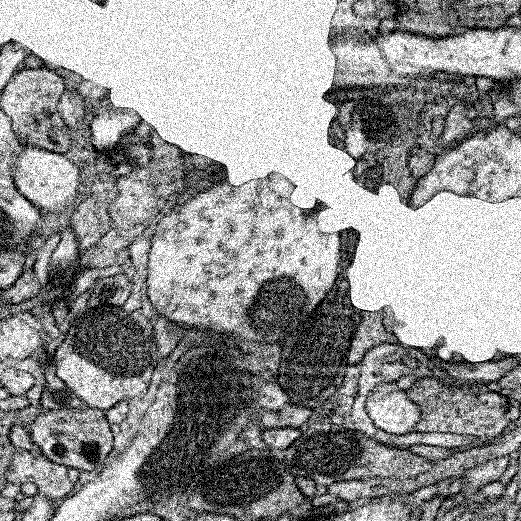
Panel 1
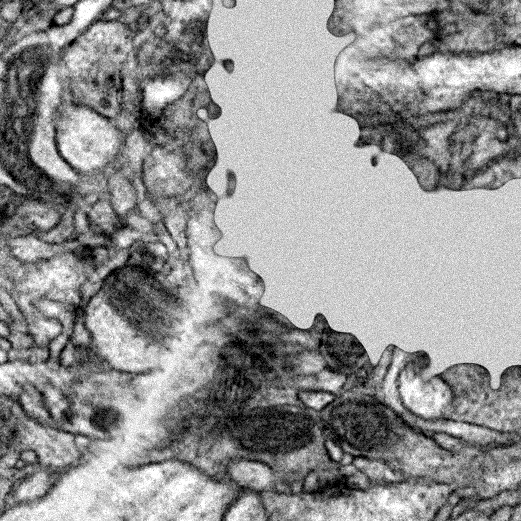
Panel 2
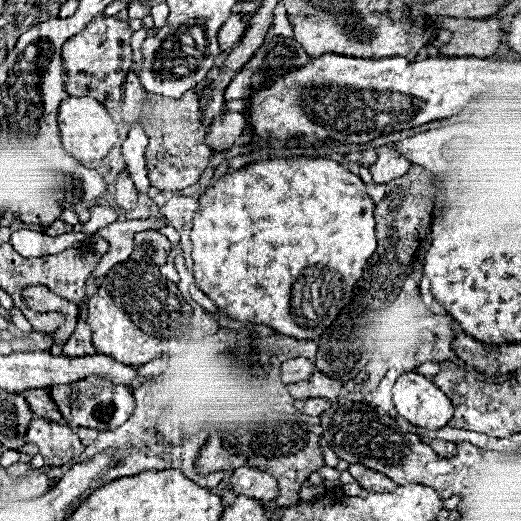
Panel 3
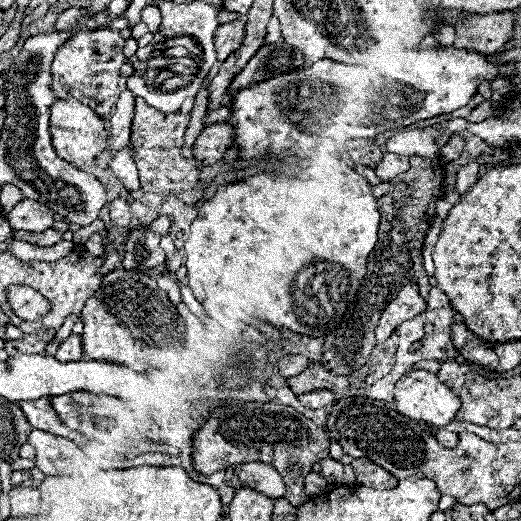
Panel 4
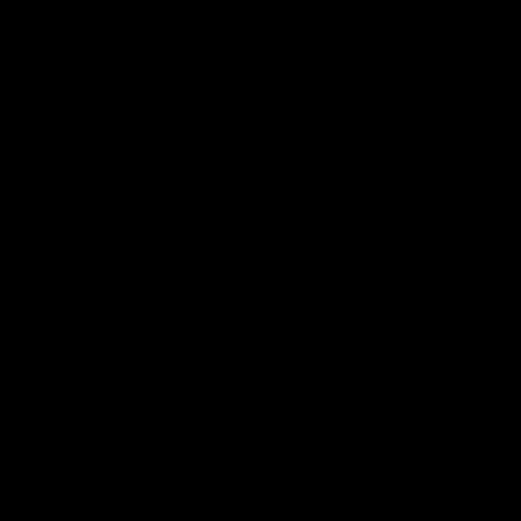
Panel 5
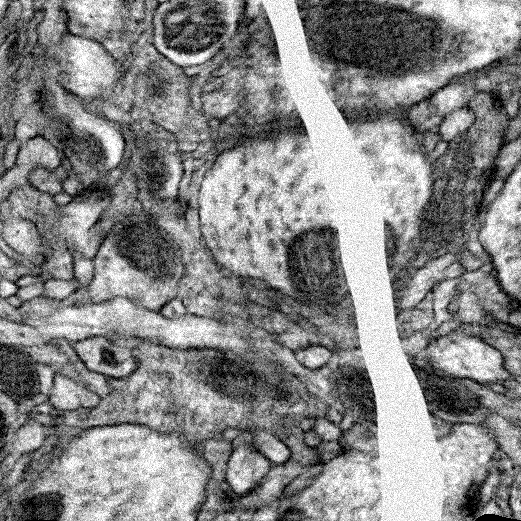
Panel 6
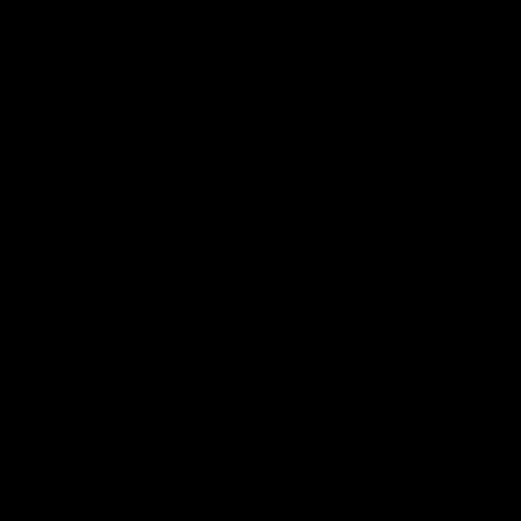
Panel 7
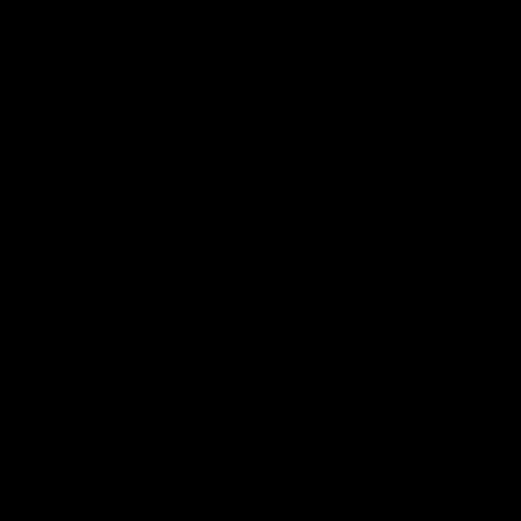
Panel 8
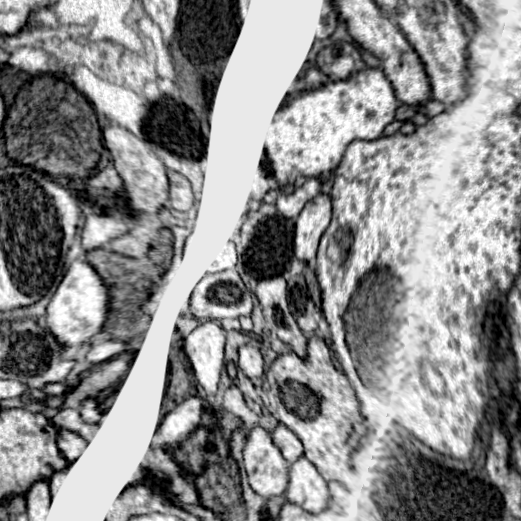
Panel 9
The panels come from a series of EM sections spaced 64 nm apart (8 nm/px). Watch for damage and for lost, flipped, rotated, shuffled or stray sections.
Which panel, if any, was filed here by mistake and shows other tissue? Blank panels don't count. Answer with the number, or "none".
9

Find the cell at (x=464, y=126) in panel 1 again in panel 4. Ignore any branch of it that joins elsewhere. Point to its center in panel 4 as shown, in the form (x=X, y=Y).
(x=467, y=178)

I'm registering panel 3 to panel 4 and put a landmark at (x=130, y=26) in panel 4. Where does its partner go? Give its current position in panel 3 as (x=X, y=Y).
(x=135, y=19)

